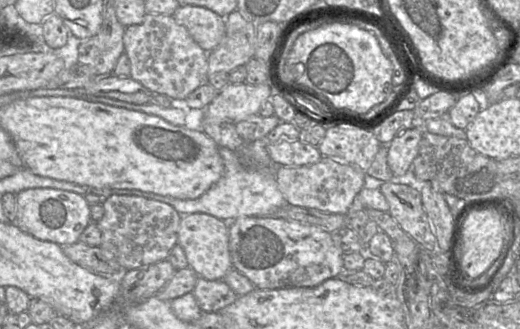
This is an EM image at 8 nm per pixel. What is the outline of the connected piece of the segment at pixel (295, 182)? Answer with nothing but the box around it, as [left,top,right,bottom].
[276,157,366,215]

